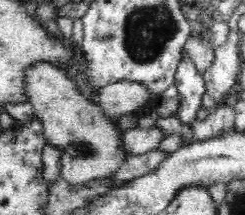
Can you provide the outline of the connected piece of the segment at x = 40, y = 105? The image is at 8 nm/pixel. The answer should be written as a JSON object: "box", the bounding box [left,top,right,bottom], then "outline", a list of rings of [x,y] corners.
{"box":[23,60,126,185],"outline":[[[42,60],[33,62],[23,70],[23,89],[34,114],[42,122],[46,142],[65,148],[60,174],[67,182],[81,185],[93,178],[109,177],[121,166],[126,159],[121,151],[122,134],[103,109],[80,94],[73,80],[67,77],[67,69]]]}

